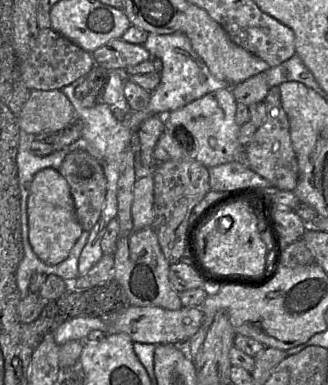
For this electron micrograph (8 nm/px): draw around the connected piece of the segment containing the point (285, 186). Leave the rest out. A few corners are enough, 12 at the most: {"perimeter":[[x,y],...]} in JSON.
{"perimeter":[[278,86],[242,161],[282,191],[298,184],[298,162]]}

